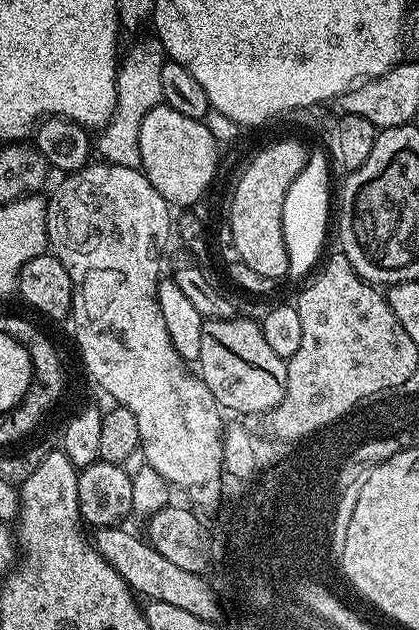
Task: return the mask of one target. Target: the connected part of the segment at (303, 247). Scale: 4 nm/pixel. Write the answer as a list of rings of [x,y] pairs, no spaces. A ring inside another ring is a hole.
[[[313,148],[302,172],[298,173],[286,191],[282,219],[283,240],[286,241],[287,251],[287,276],[290,279],[306,276],[313,266],[314,269],[319,264],[323,256],[322,249],[326,241],[330,213],[330,173],[332,174],[332,167],[327,152],[323,148]]]

